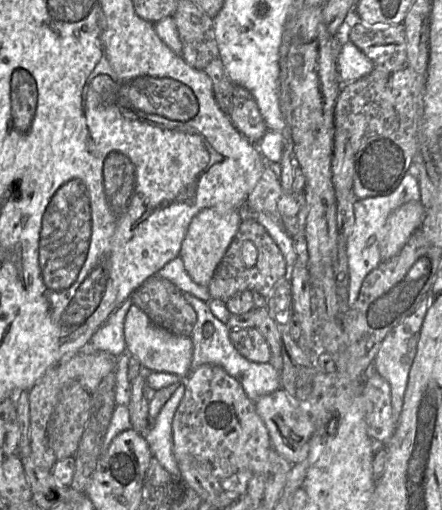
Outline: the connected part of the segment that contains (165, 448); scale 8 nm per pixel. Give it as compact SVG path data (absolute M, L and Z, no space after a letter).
M181 383L145 433L152 457L175 479L182 478L173 455L172 420L184 394L185 385Z

